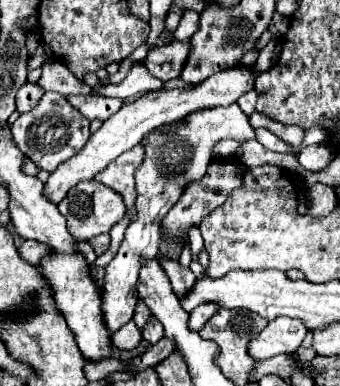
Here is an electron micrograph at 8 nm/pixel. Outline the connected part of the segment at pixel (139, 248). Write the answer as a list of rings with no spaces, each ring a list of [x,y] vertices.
[[[238,105],[202,109],[200,113],[188,115],[184,119],[184,125],[180,125],[176,131],[168,131],[162,135],[148,135],[142,141],[146,157],[140,169],[136,171],[138,219],[128,225],[124,241],[118,249],[118,255],[104,269],[102,313],[104,313],[104,323],[110,333],[116,333],[134,315],[134,305],[138,299],[138,293],[136,293],[138,271],[146,261],[156,257],[160,241],[162,241],[160,217],[164,217],[164,213],[168,213],[168,209],[178,201],[180,189],[184,189],[188,181],[200,179],[204,175],[204,169],[208,167],[208,161],[212,159],[212,147],[220,139],[234,139],[238,143],[256,139],[256,129],[250,125],[248,115],[244,115]]]

